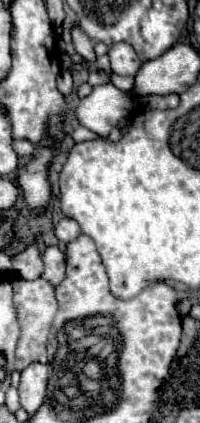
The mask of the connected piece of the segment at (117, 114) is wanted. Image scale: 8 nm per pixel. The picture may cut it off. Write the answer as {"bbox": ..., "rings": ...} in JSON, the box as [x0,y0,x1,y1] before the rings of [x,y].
{"bbox":[75,84,133,136],"rings":[[[113,84],[95,86],[93,92],[81,98],[75,116],[81,126],[89,128],[97,136],[109,136],[109,132],[129,116],[133,106],[133,98]]]}

